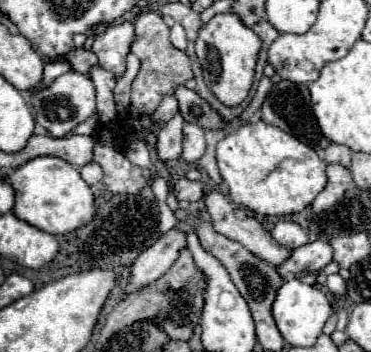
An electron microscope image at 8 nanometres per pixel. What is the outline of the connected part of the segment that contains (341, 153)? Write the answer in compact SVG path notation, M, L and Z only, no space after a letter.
M331 144L327 150L325 150L325 160L329 164L341 164L345 168L349 168L351 164L351 150L347 146L339 146L339 144Z

